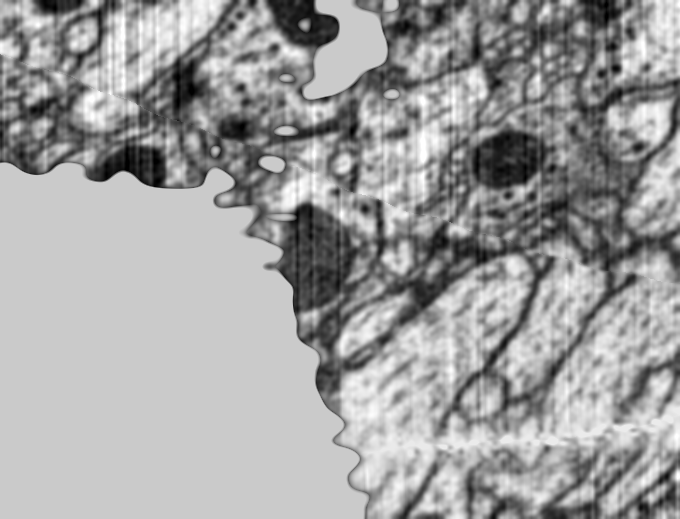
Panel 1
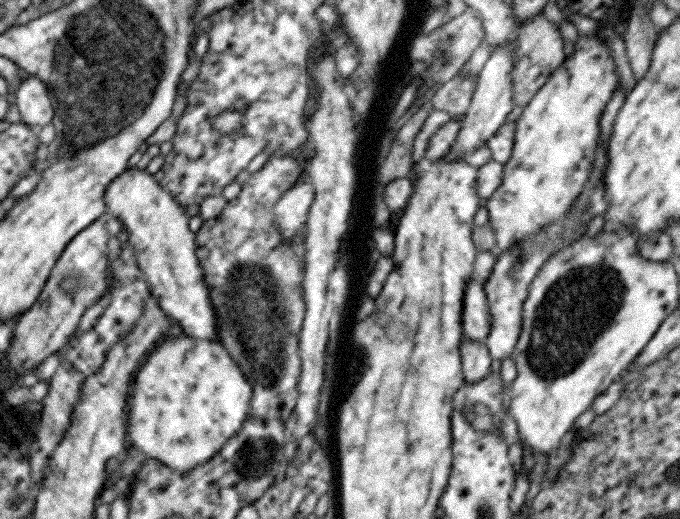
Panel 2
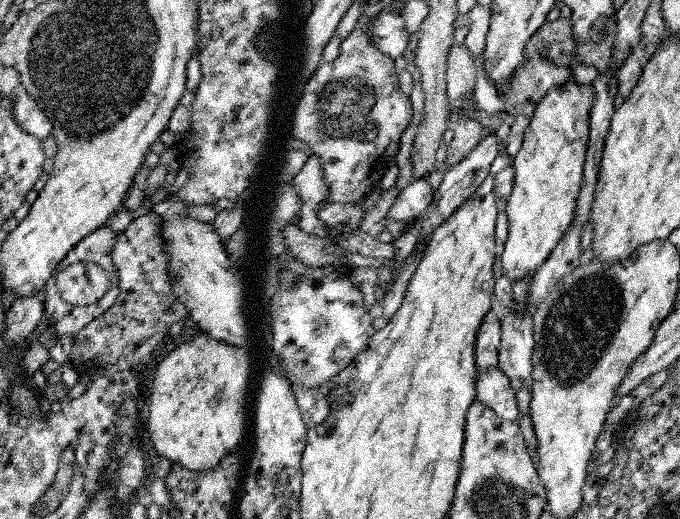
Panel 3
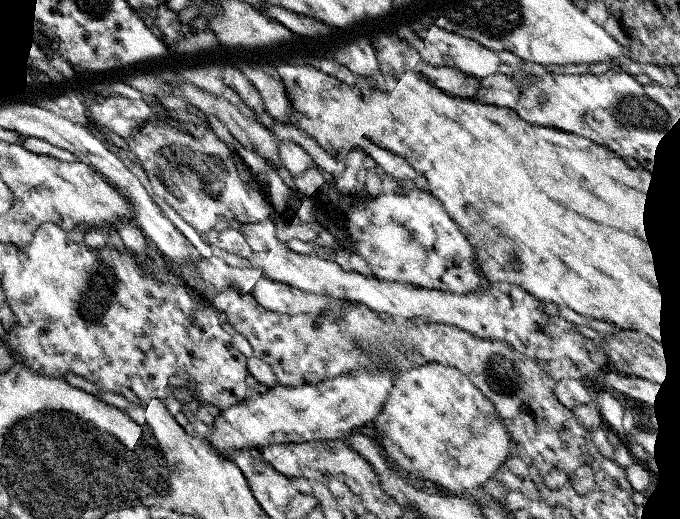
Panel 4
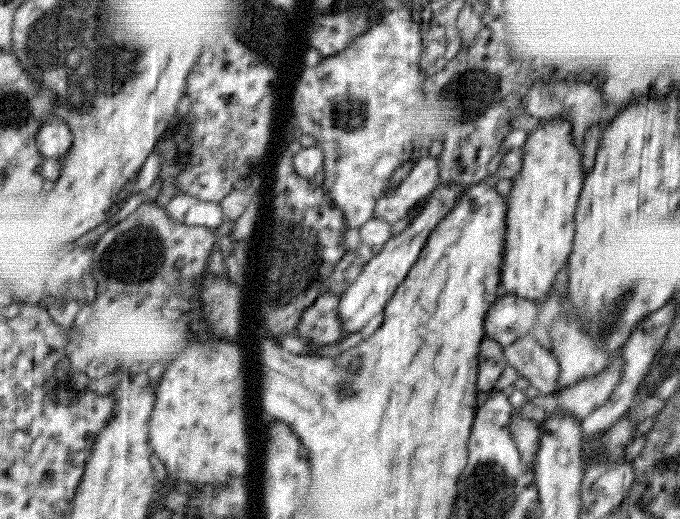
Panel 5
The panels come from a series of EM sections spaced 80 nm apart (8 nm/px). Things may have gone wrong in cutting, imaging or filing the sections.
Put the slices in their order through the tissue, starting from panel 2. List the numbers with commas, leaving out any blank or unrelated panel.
2, 4, 3, 5, 1

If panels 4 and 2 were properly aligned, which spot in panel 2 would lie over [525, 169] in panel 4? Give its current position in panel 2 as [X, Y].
[407, 406]

